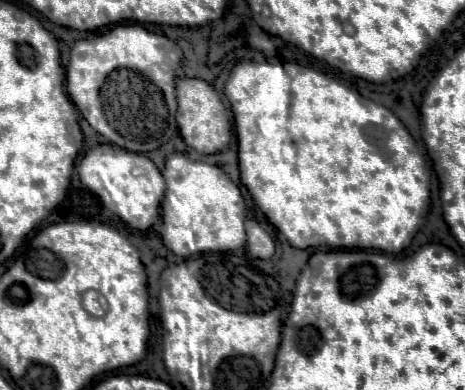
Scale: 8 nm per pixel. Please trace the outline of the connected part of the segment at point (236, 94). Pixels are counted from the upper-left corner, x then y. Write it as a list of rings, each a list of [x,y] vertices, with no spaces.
[[[293,61],[237,63],[225,83],[223,93],[229,99],[231,109],[233,109],[233,117],[235,117],[235,131],[237,131],[237,141],[239,141],[241,181],[245,181],[243,185],[251,193],[257,207],[265,213],[269,223],[287,237],[291,247],[307,249],[307,247],[327,245],[327,247],[345,247],[345,249],[379,249],[383,253],[397,255],[405,247],[411,245],[411,241],[419,229],[419,221],[427,213],[427,207],[429,207],[430,171],[425,157],[419,153],[419,149],[415,149],[415,139],[407,133],[405,125],[391,111],[387,111],[387,107],[377,105],[369,99],[363,99],[355,91],[355,88],[321,73],[321,71],[315,71],[312,67],[299,65]]]

